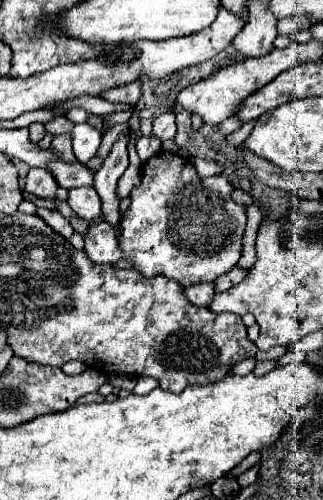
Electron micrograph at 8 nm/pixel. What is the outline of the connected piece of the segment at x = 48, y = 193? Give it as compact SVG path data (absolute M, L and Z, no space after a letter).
M31 169L27 175L27 185L25 191L41 197L41 199L53 199L55 191L57 191L57 183L55 177L49 169Z

